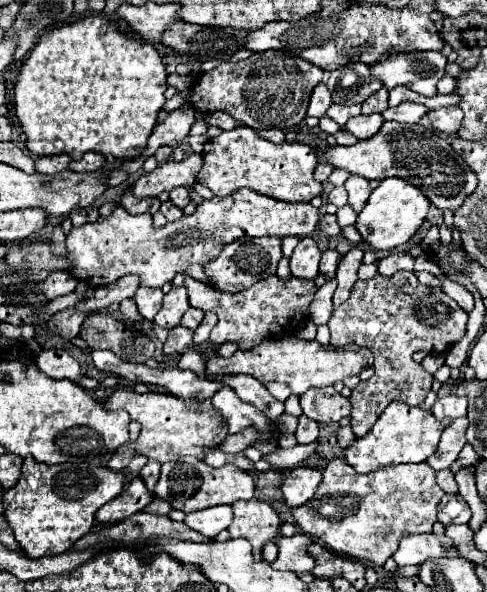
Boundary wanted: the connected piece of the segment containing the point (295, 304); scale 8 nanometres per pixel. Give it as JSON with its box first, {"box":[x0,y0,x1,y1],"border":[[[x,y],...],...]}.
{"box":[184,275,318,351],"border":[[[188,275],[184,279],[184,285],[188,289],[188,299],[192,307],[198,307],[202,311],[212,311],[218,315],[218,323],[210,333],[210,341],[214,345],[236,343],[240,351],[248,351],[258,343],[262,343],[264,339],[288,337],[290,333],[296,333],[298,327],[308,319],[308,307],[318,291],[312,279],[290,277],[288,281],[282,281],[278,275],[260,279],[252,287],[238,293],[218,291],[212,285],[196,281]]]}

